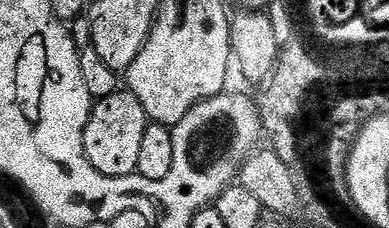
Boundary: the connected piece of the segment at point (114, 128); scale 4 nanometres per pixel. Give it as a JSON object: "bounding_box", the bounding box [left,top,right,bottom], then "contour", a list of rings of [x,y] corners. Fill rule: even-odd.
{"bounding_box":[83,90,148,176],"contour":[[[120,90],[103,100],[95,100],[83,135],[83,145],[89,162],[106,176],[132,175],[148,123],[145,106],[137,102],[132,92]]]}

